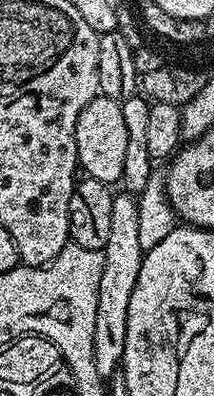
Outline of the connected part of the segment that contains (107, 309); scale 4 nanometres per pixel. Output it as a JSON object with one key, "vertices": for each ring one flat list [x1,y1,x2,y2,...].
{"vertices":[[127,192,114,195,110,231,102,250,103,272,99,276,99,296,95,300,95,368,99,368,102,380,118,373,123,360,127,348,127,308,131,308,131,292,135,292,135,280,139,280,139,268,145,259,145,251,139,244,137,203]]}

